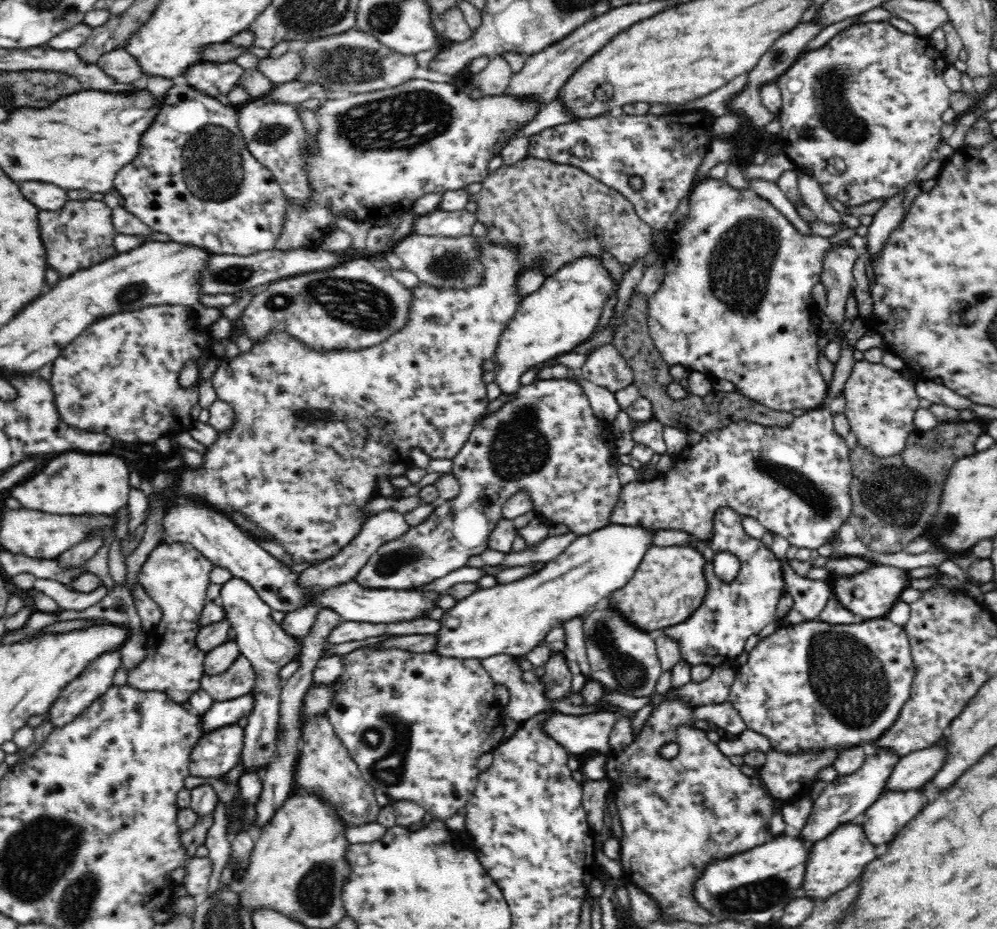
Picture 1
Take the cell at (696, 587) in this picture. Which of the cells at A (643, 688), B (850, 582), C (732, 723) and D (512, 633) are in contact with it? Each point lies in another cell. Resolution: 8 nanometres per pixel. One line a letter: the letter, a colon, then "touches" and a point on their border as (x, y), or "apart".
A: touches (626, 617)
B: apart
C: apart
D: touches (632, 576)

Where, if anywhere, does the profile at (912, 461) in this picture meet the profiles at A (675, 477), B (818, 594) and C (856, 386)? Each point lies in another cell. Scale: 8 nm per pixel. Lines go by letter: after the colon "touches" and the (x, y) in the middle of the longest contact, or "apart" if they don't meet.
A: touches (850, 486)
B: apart
C: touches (888, 457)

